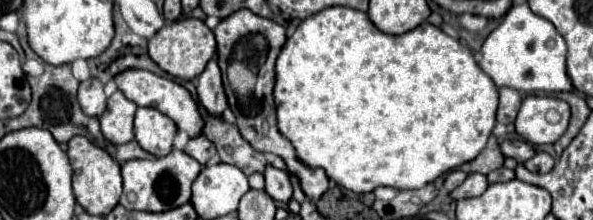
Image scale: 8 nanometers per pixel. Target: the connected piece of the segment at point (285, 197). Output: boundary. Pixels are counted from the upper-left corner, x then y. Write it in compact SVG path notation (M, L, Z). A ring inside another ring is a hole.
M272 165L266 167L264 171L264 177L266 177L266 193L274 199L274 201L280 201L280 203L290 203L292 199L292 183L290 183L290 175L286 171L280 171Z

